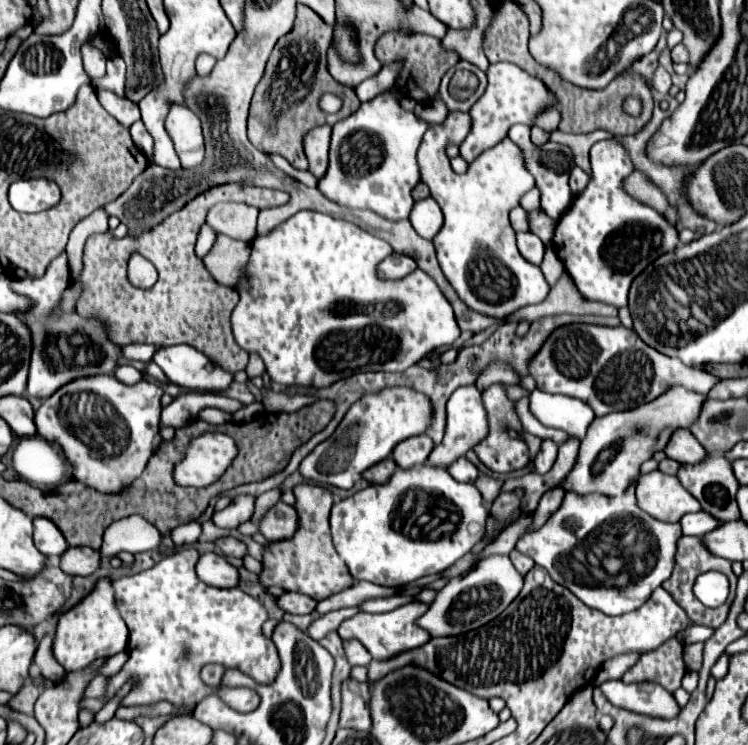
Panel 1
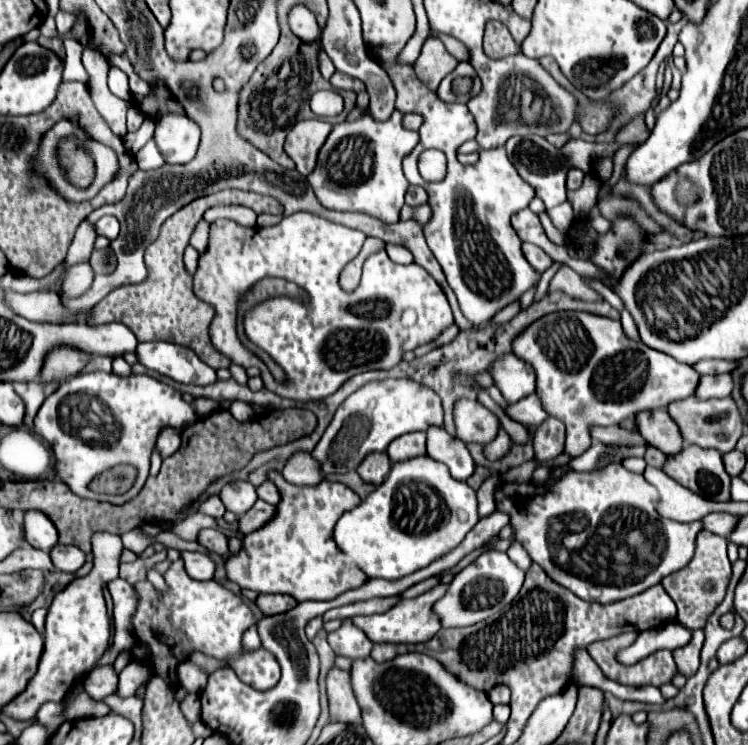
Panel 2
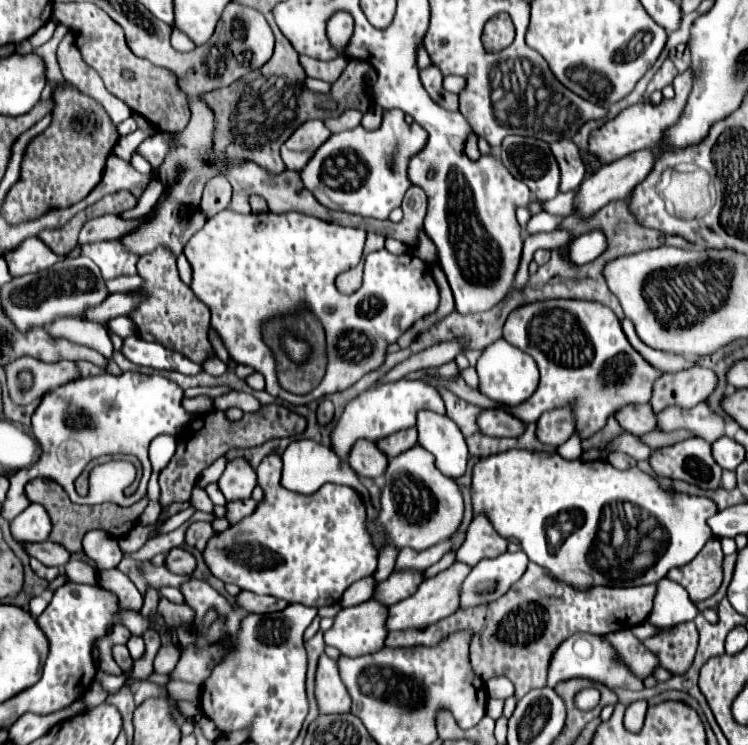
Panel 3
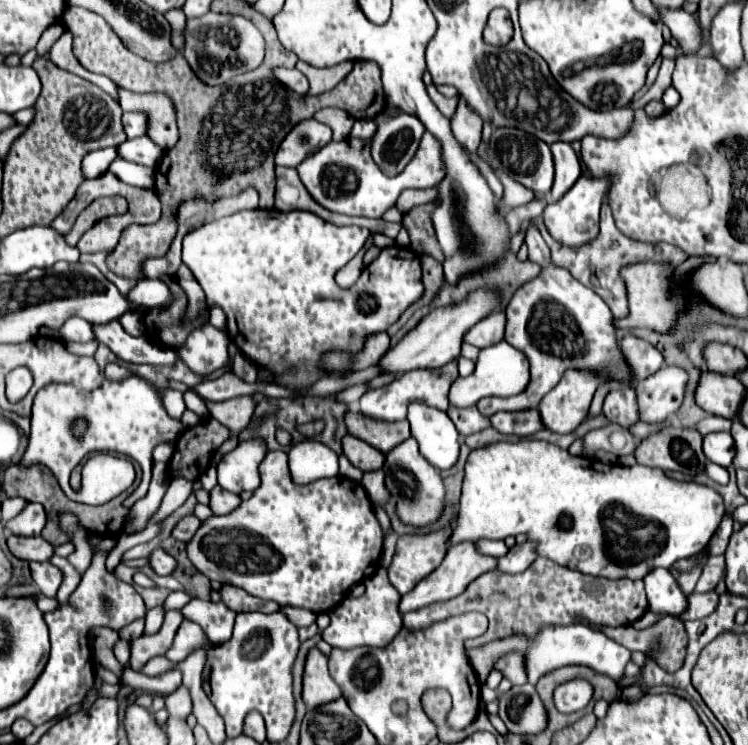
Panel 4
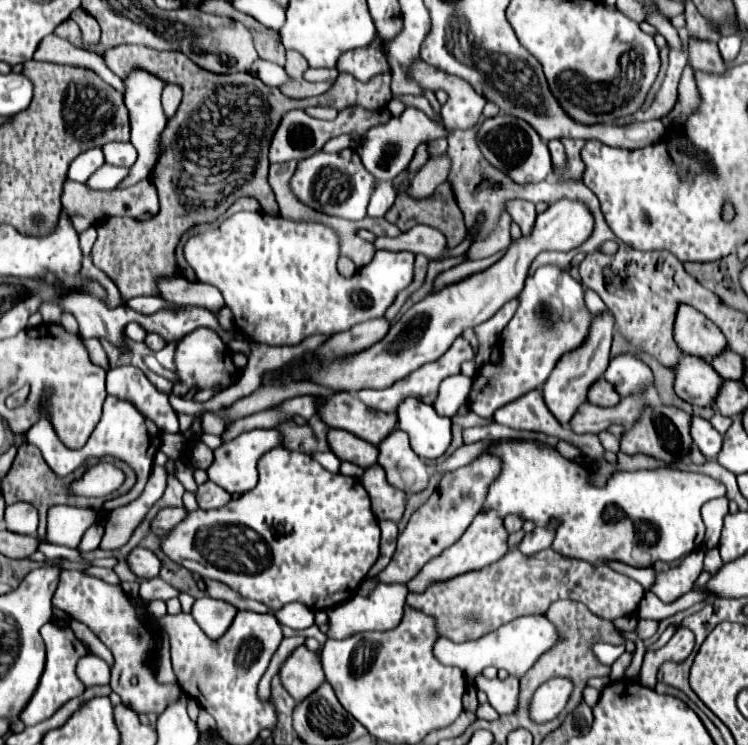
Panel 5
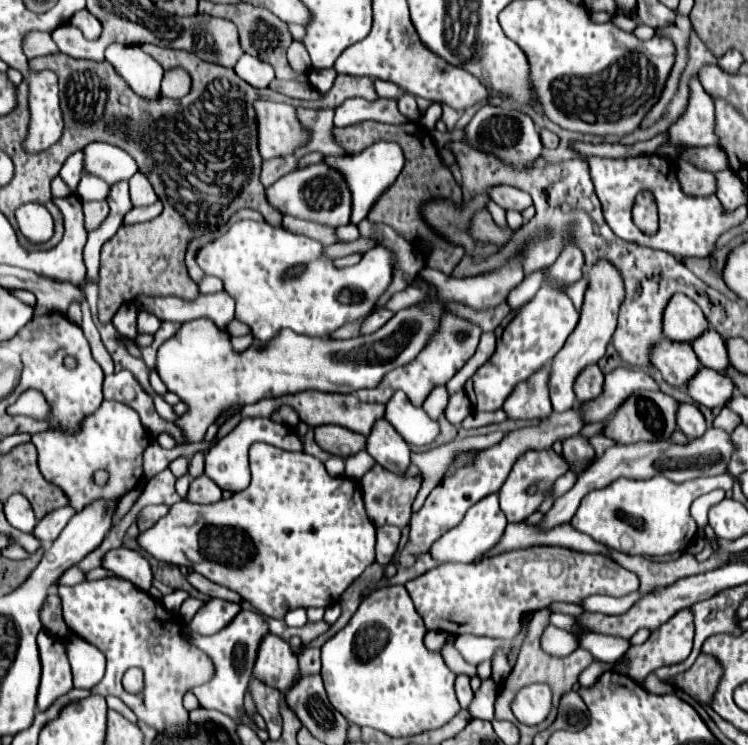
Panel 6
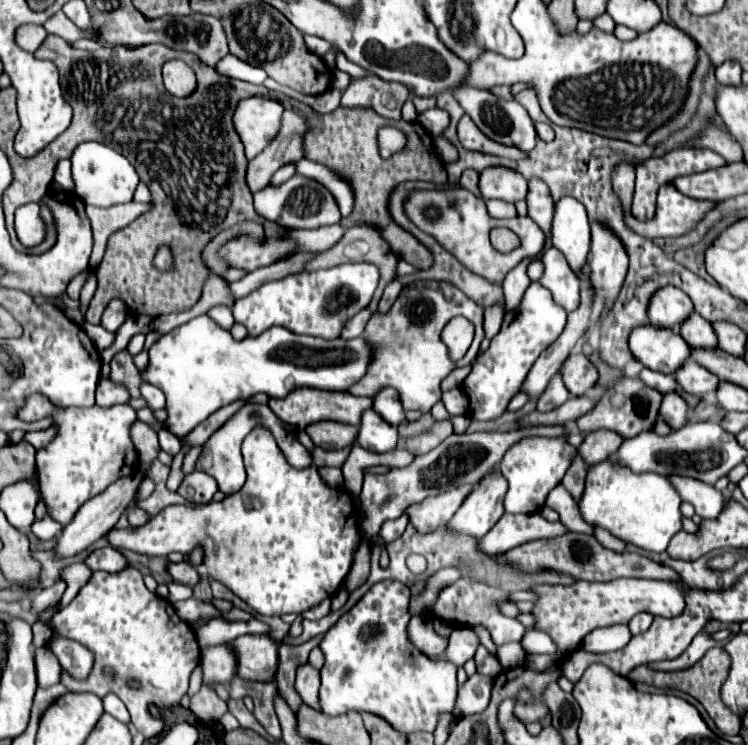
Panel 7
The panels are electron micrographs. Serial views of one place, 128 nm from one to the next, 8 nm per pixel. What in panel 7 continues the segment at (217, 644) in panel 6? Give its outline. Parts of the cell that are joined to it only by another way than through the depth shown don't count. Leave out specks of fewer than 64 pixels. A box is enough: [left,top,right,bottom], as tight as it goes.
[202,644,236,686]

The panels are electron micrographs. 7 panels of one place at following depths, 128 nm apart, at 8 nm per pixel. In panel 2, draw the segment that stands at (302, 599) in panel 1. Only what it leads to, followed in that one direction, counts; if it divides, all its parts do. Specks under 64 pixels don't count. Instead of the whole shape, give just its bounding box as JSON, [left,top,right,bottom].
[256,594,298,616]

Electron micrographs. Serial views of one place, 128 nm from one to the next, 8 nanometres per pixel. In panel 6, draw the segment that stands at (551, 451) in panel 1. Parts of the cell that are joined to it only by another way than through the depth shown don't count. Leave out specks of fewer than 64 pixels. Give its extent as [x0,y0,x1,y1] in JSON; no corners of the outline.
[550,260,624,412]

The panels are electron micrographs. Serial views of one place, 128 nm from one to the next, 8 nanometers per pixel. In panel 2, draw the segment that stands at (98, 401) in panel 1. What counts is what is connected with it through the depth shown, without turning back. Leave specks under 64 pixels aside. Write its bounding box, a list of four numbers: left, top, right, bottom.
[34,372,196,504]

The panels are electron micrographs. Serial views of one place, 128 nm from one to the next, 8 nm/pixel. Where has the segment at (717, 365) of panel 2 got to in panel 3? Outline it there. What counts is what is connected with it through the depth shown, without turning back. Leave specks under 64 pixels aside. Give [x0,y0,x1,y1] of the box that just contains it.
[622,320,696,372]

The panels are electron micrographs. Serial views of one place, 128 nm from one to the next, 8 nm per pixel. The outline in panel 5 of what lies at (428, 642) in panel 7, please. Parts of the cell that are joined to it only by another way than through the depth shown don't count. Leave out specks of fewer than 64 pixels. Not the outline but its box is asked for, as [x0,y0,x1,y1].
[476,674,518,714]

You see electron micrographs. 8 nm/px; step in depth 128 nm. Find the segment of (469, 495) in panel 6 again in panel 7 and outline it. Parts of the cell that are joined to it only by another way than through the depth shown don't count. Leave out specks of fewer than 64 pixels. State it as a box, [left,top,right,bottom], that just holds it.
[404,486,474,532]

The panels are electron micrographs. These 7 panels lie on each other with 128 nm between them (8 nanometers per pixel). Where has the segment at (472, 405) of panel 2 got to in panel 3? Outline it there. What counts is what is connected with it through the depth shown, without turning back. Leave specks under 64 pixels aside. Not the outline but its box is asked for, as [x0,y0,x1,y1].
[478,410,526,438]

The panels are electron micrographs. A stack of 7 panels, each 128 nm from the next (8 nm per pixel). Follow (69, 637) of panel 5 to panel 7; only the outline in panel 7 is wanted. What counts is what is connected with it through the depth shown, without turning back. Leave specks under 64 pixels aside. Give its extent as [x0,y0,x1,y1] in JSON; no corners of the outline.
[36,648,60,686]

